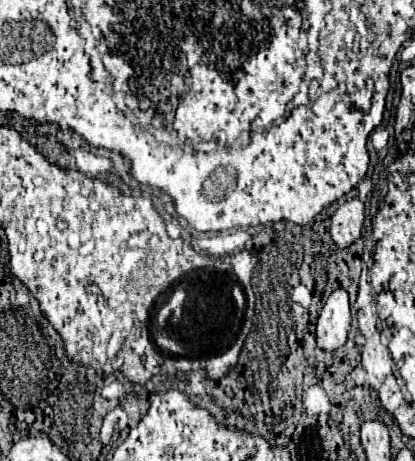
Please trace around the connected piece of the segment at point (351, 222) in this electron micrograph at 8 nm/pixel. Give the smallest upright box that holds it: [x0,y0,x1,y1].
[329,198,365,248]

